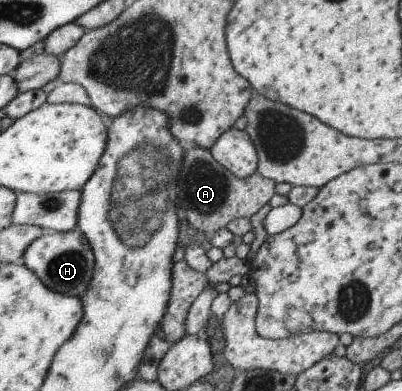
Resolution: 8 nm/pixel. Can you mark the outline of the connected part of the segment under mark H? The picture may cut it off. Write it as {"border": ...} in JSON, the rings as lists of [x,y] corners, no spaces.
{"border":[[[77,228],[71,231],[44,231],[22,252],[24,265],[51,290],[61,294],[81,296],[91,280],[93,253],[89,243]]]}

